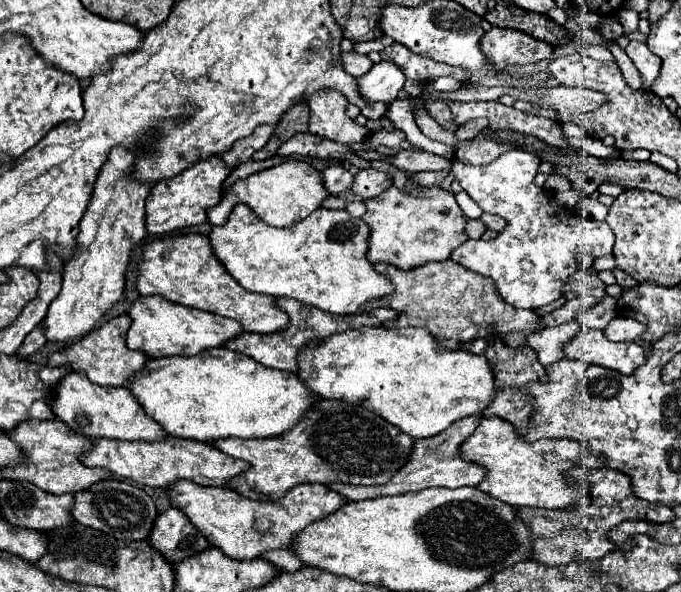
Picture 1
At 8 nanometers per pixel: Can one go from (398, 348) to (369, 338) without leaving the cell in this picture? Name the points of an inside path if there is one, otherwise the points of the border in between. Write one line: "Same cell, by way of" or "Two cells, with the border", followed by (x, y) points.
Same cell, by way of (383, 348)

